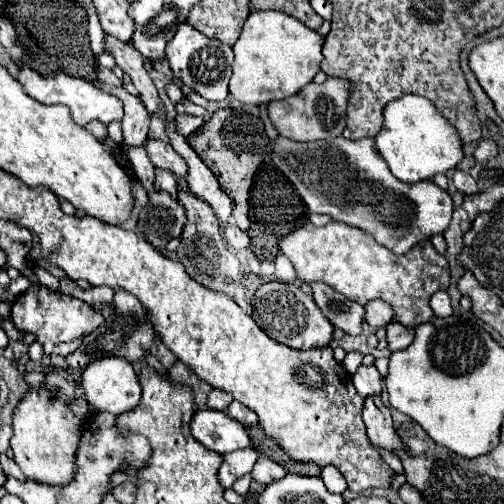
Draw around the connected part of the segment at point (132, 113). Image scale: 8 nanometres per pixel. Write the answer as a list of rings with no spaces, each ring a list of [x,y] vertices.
[[[99,80],[90,81],[90,83],[109,94],[115,94],[123,106],[125,106],[125,116],[123,116],[123,136],[125,136],[125,144],[127,146],[141,146],[147,140],[147,132],[149,132],[149,122],[151,122],[151,114],[147,112],[145,104],[141,102],[139,96],[129,94],[125,88],[115,88],[115,86],[107,86],[105,82]]]

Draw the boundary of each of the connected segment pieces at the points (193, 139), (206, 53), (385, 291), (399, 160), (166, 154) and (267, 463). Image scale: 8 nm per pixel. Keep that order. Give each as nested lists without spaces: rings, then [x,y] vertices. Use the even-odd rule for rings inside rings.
[[[223,108],[223,110],[217,110],[207,122],[203,122],[203,126],[197,128],[187,138],[187,142],[197,152],[197,156],[202,156],[201,159],[215,174],[219,186],[233,200],[235,224],[243,231],[248,230],[251,224],[249,199],[253,174],[261,166],[263,158],[271,152],[271,142],[265,134],[263,122],[245,110]]]
[[[181,24],[177,28],[177,34],[167,44],[165,58],[169,60],[169,66],[173,70],[173,76],[179,78],[185,86],[195,90],[207,100],[223,100],[229,90],[229,78],[231,78],[231,64],[233,64],[233,50],[227,44],[221,44],[215,38],[207,38],[199,30],[193,30],[191,24]]]
[[[307,222],[281,238],[279,252],[291,260],[301,282],[325,282],[361,306],[381,298],[393,306],[393,320],[405,326],[429,322],[433,318],[433,310],[429,308],[431,294],[449,286],[449,264],[429,240],[417,244],[405,256],[395,256],[363,230],[343,222],[329,222],[321,228]]]
[[[401,96],[387,104],[383,126],[375,136],[375,148],[385,158],[389,170],[403,182],[419,182],[453,170],[463,158],[457,130],[423,96]]]
[[[147,140],[145,144],[147,148],[147,154],[151,158],[151,162],[155,164],[155,168],[161,168],[161,170],[169,170],[173,172],[175,176],[179,178],[187,178],[187,162],[173,150],[171,144],[165,144],[161,140]]]
[[[259,456],[257,464],[255,464],[253,472],[251,472],[253,480],[255,480],[257,484],[263,484],[263,486],[265,486],[265,484],[271,484],[273,480],[283,478],[285,474],[287,474],[287,470],[285,470],[283,466],[279,466],[277,462],[269,460],[267,456]]]

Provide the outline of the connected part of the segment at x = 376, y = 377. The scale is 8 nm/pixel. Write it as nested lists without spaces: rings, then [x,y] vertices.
[[[359,366],[357,372],[353,374],[353,386],[355,390],[367,398],[373,394],[381,394],[381,374],[377,372],[375,366]]]

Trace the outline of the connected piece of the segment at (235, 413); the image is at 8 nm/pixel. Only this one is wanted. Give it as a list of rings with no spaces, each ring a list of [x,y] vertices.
[[[235,400],[229,404],[227,414],[229,414],[233,420],[241,422],[243,426],[255,426],[255,424],[259,424],[257,414],[255,414],[253,410],[249,410],[247,406],[243,406],[243,404],[239,404],[239,402],[235,402]]]

